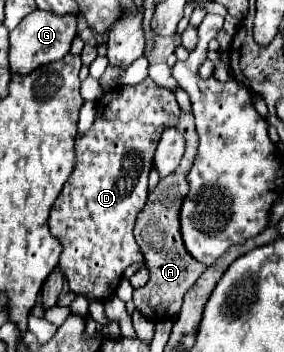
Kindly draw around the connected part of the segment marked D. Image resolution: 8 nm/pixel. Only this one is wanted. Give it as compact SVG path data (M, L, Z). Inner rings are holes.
M149 77L139 85L123 85L103 95L97 101L97 117L93 127L85 135L77 135L75 157L77 165L67 179L63 191L53 203L49 215L49 229L63 243L63 255L59 267L67 277L69 289L75 295L89 295L105 301L111 297L123 277L123 271L133 263L143 263L143 253L133 237L133 227L139 211L147 201L147 177L153 167L155 147L167 127L177 127L181 107L175 93L155 85Z

